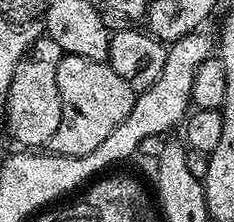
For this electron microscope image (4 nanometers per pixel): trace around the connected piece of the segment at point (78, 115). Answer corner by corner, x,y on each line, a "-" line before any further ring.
67,54
58,64
58,94
62,98
62,122
58,122
58,130
50,145
51,151
58,156
85,156
98,150
98,146
102,146
102,142
106,142
106,138
110,138
110,134
114,134
114,130
126,122
137,97
132,87
124,79
118,78
118,74
114,74
105,61

